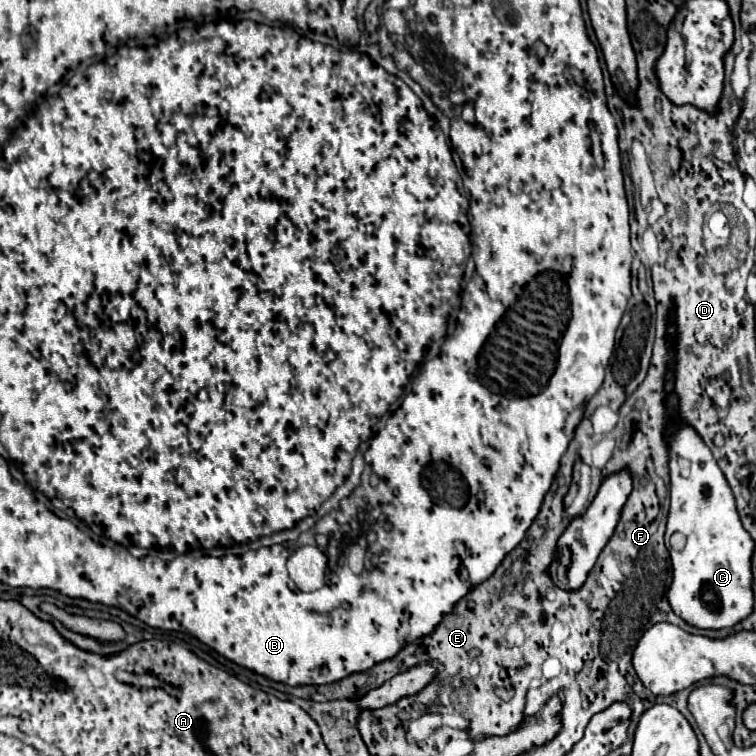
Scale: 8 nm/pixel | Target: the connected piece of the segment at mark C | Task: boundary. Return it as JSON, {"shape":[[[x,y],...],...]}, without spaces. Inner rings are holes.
{"shape":[[[681,426],[669,438],[669,468],[671,508],[665,544],[673,564],[673,582],[667,590],[667,600],[673,612],[695,628],[731,628],[753,612],[751,560],[755,540],[741,524],[735,496],[725,474],[691,426]],[[681,470],[689,470],[689,476],[681,476]],[[673,532],[683,532],[687,538],[681,552],[669,546],[669,536]]]}

